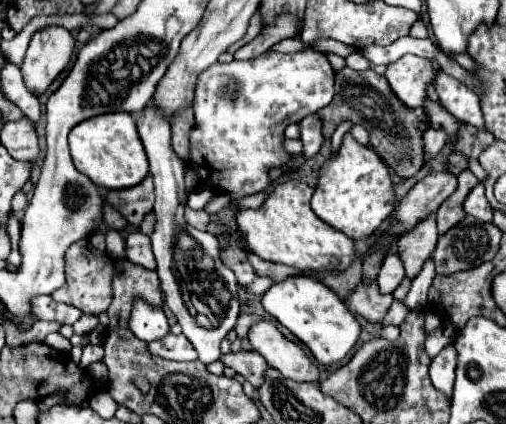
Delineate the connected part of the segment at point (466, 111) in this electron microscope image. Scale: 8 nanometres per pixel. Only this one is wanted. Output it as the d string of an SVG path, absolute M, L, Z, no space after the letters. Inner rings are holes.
M442 70L436 74L434 86L436 86L436 94L440 98L440 104L450 114L454 114L458 120L472 124L476 128L486 128L482 110L478 108L478 96L470 88L466 88L462 82L458 82L456 78L448 76Z

